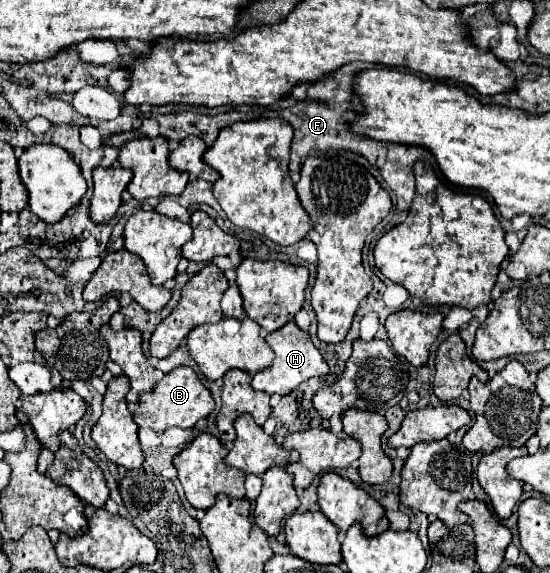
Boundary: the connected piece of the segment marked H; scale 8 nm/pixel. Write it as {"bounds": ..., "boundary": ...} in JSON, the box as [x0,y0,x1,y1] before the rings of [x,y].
{"bounds":[253,321,329,395],"boundary":[[[293,321],[287,323],[285,327],[269,333],[265,337],[265,341],[269,343],[269,347],[275,353],[275,359],[271,363],[271,367],[255,373],[253,377],[253,389],[255,391],[263,391],[267,395],[289,395],[293,389],[297,389],[303,381],[311,379],[311,377],[323,377],[329,373],[329,365],[325,363],[325,359],[321,357],[321,353],[315,349],[315,345],[311,343],[311,337],[307,331],[301,331]]]}

